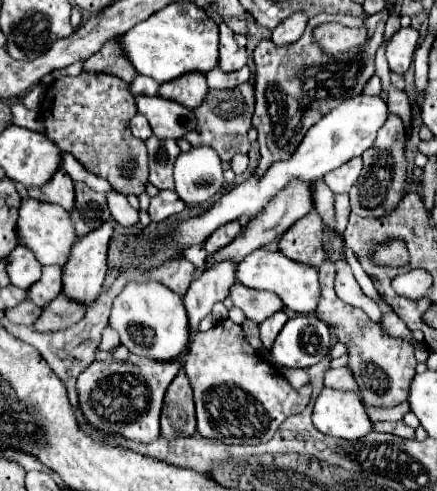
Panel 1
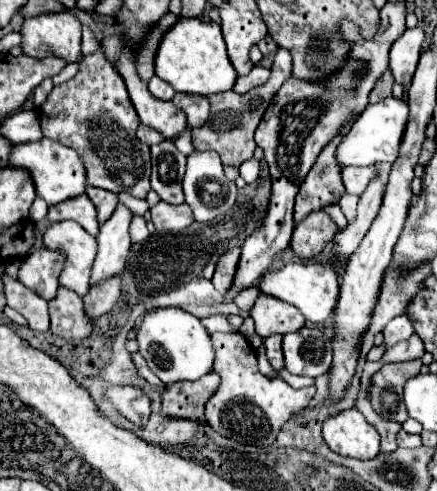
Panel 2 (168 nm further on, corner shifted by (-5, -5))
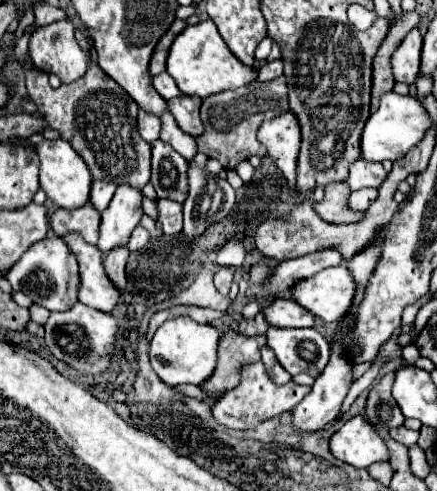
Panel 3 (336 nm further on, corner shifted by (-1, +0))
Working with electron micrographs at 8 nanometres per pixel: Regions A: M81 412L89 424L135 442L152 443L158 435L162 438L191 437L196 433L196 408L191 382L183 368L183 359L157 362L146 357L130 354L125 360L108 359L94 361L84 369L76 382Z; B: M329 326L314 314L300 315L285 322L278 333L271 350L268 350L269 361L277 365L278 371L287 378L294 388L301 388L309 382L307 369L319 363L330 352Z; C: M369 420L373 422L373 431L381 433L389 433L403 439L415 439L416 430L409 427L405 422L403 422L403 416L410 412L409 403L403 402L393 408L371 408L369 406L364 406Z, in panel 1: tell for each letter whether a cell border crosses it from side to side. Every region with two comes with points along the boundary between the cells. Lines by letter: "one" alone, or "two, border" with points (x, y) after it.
A: two, border (182, 366), (166, 387), (162, 398), (159, 411), (160, 434)
B: two, border (277, 366), (299, 367), (306, 370)
C: two, border (402, 420), (376, 421), (373, 424)

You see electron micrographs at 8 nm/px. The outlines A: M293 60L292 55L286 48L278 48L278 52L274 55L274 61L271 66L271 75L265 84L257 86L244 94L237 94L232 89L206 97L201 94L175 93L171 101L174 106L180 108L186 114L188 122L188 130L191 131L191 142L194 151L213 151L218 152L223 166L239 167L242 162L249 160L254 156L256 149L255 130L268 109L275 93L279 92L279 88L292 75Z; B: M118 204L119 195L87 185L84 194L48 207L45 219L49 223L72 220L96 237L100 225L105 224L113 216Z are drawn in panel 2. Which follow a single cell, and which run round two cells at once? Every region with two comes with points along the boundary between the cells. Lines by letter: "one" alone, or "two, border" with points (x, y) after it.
A: two, border (208, 97), (207, 100), (210, 106), (208, 117), (201, 125), (189, 129)
B: two, border (85, 193), (96, 210), (96, 219), (99, 225)

